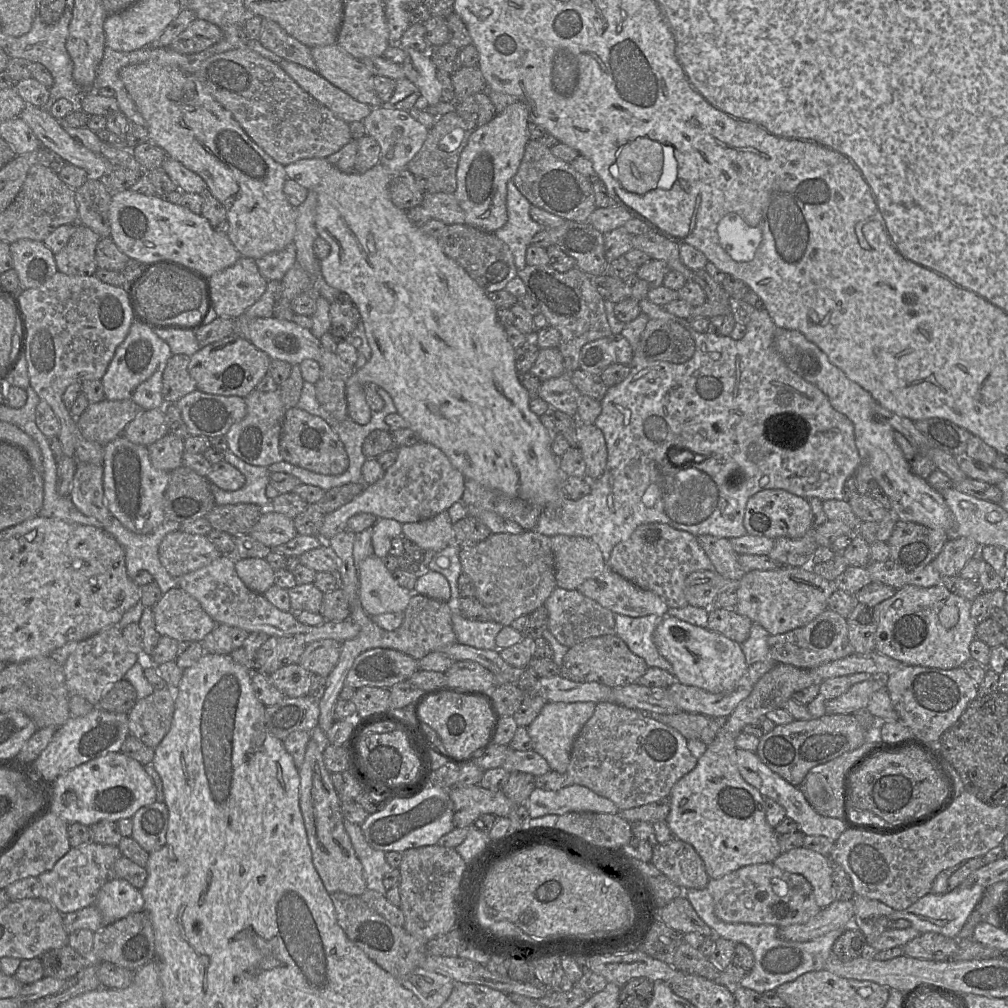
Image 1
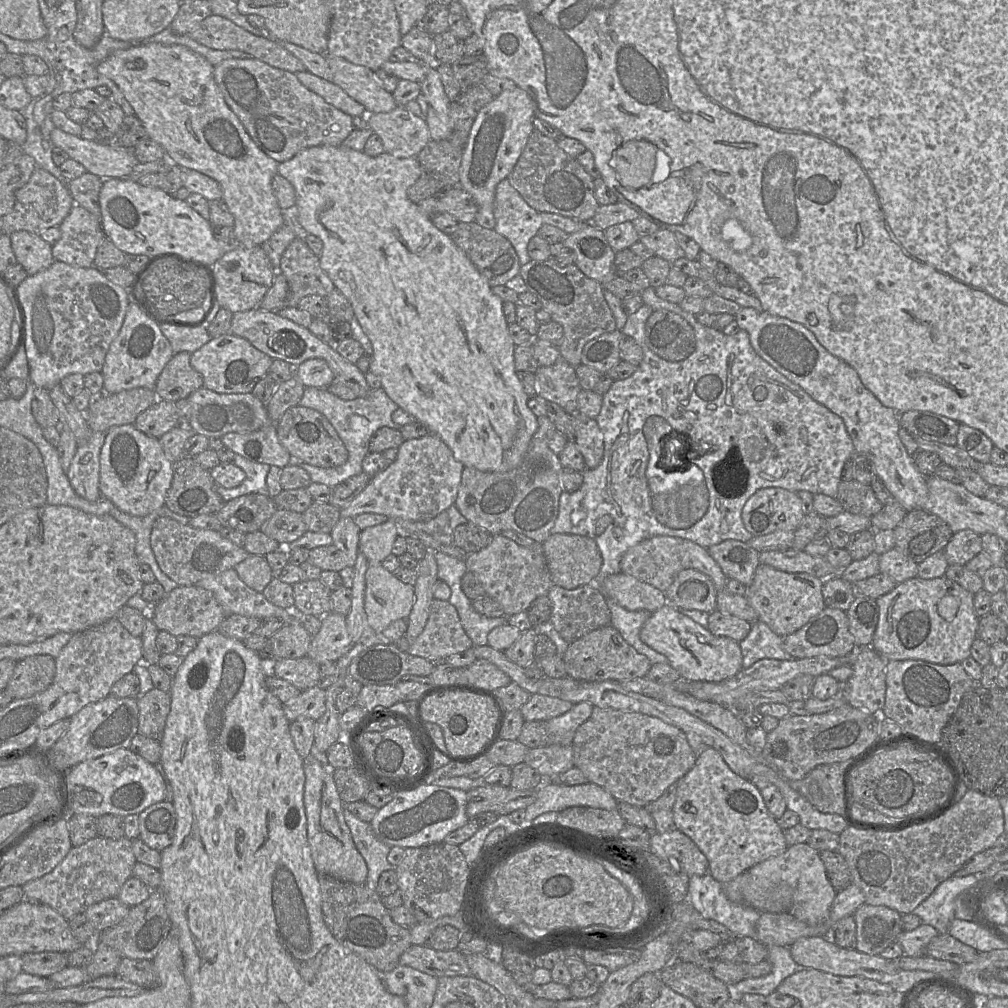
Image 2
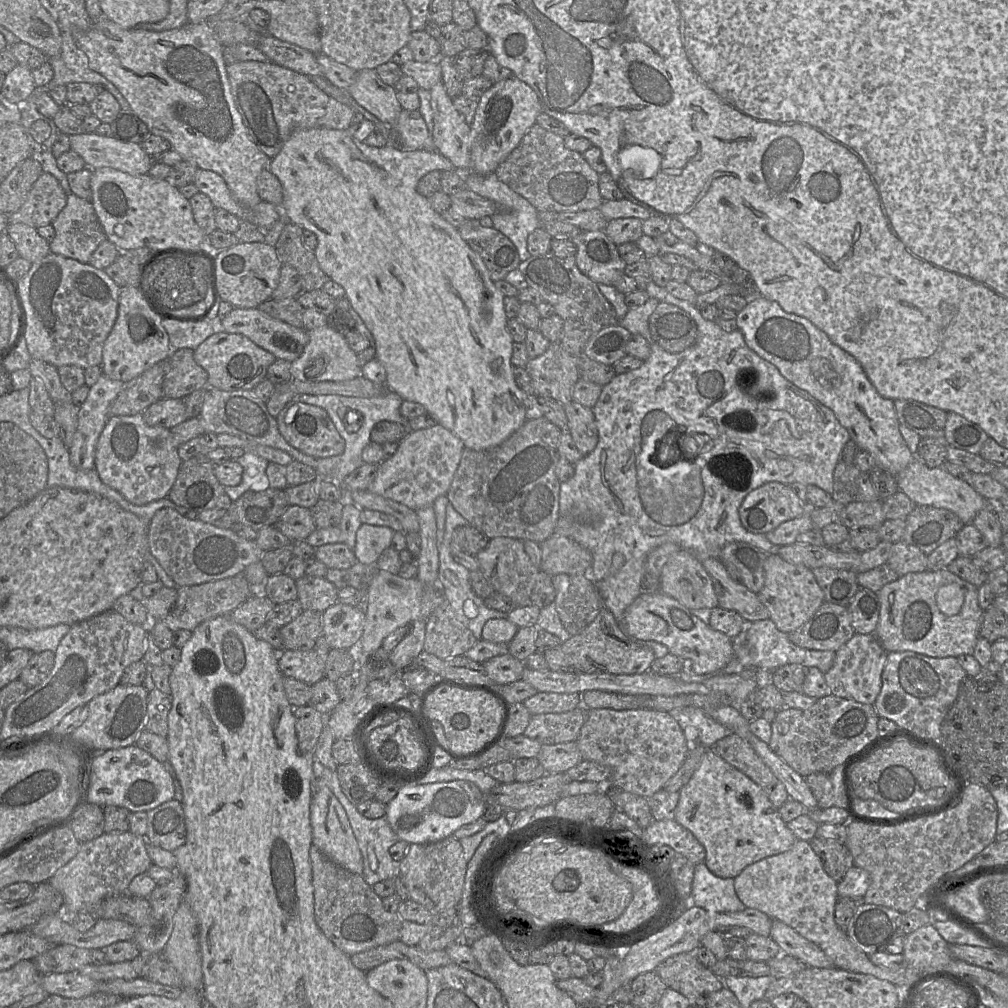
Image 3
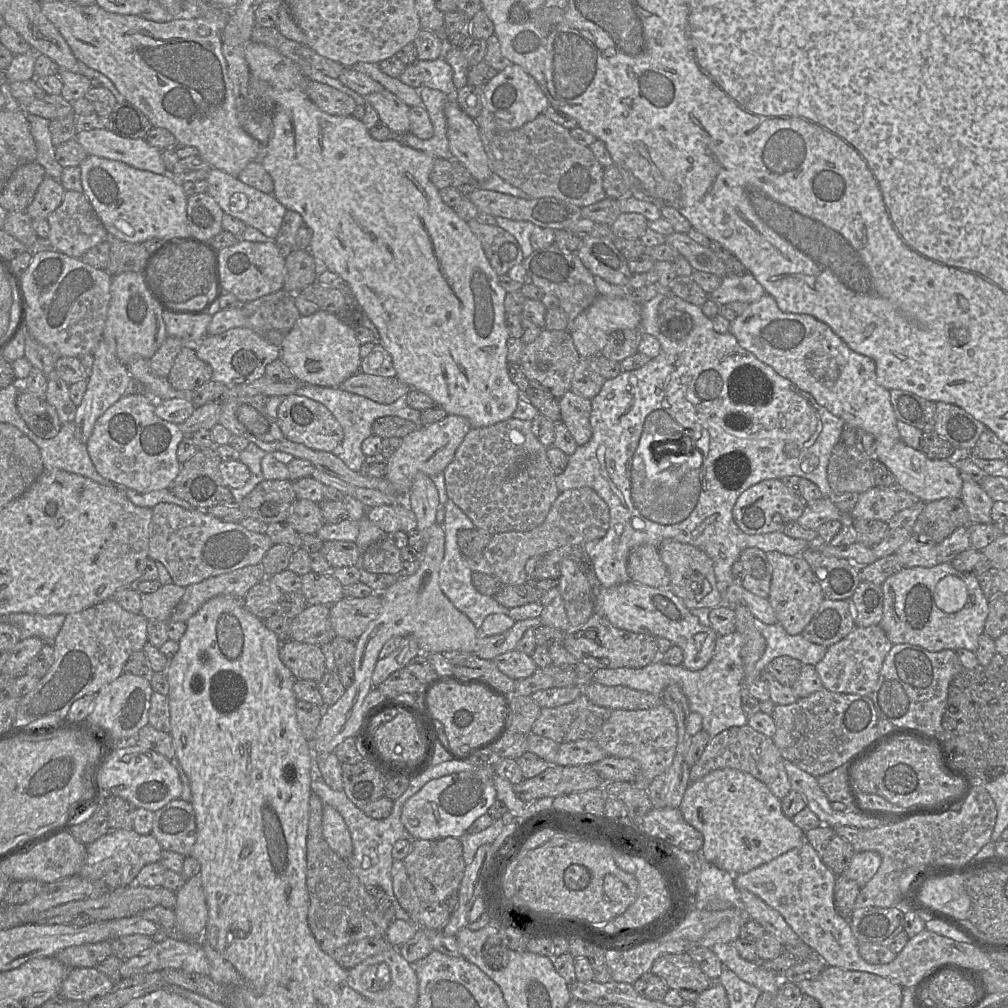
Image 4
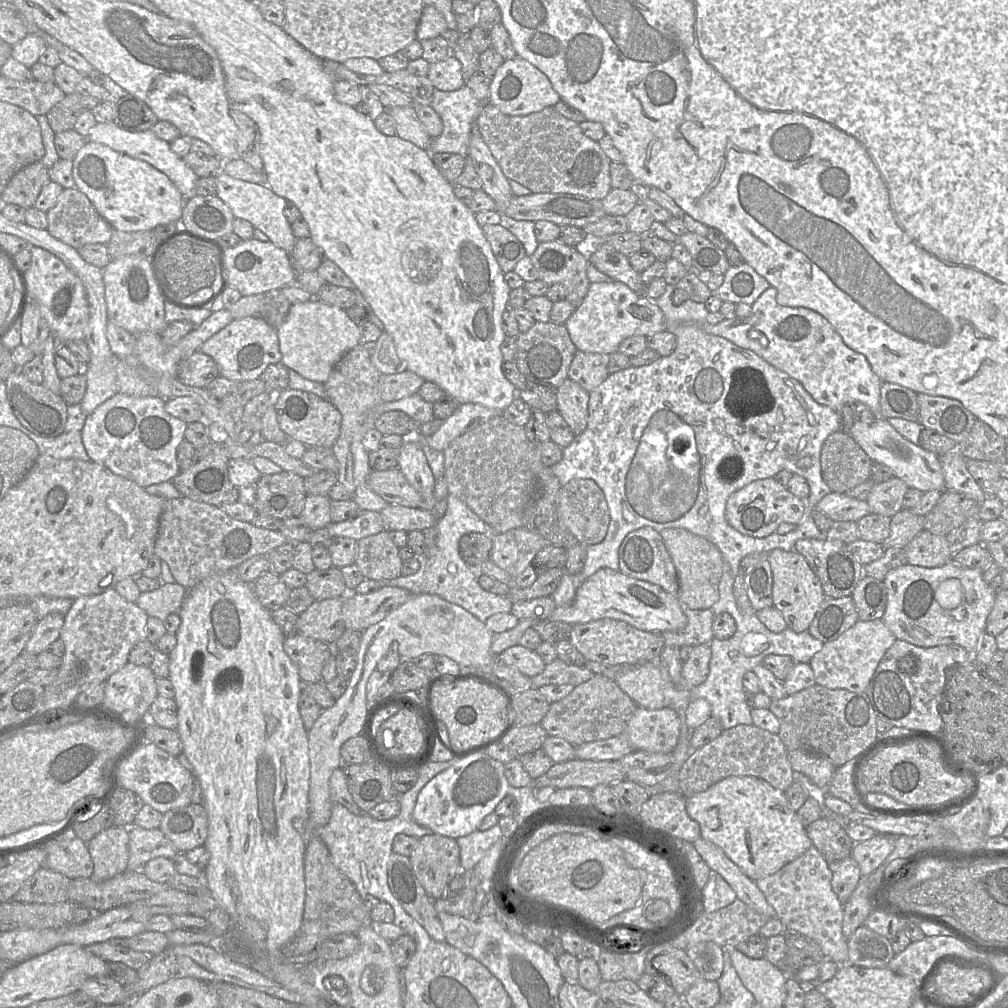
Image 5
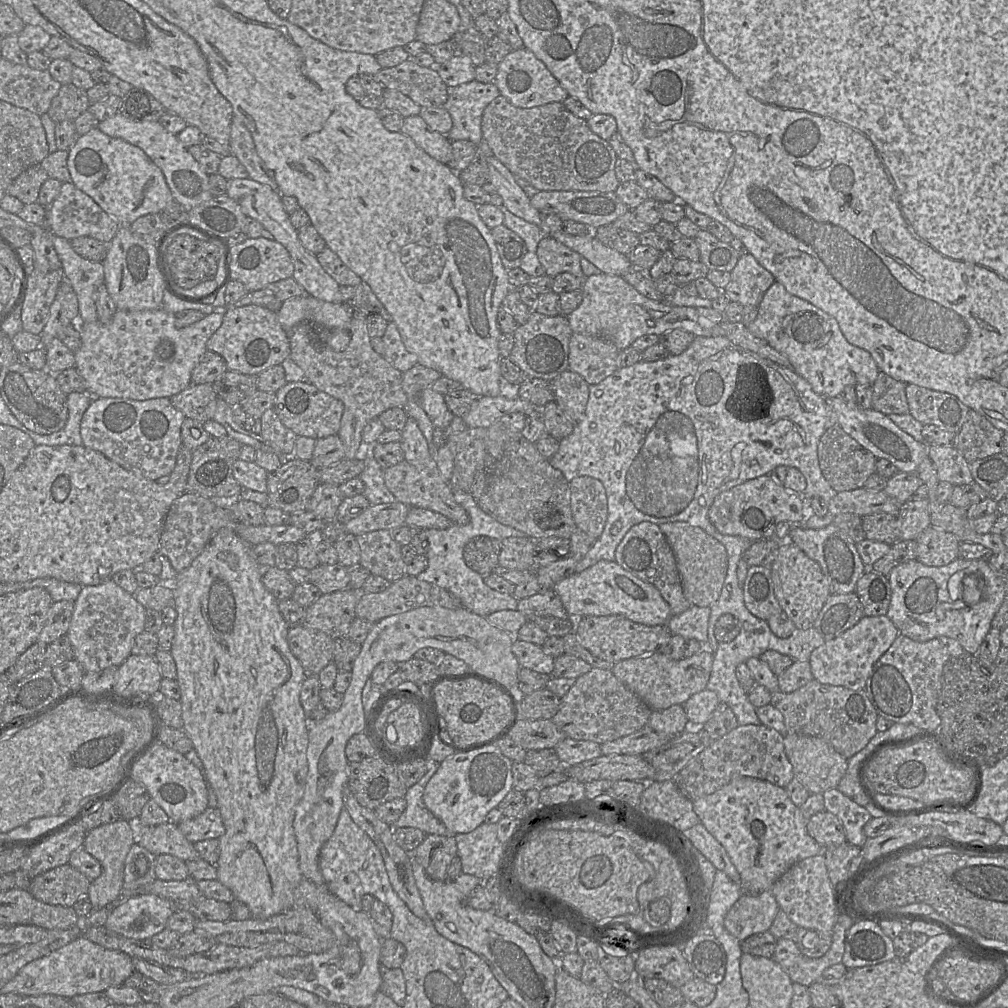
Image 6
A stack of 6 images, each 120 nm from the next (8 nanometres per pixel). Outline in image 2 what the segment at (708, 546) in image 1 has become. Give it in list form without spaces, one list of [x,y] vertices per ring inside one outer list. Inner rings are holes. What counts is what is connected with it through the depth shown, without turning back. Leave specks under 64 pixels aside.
[[[726,540],[707,550],[729,579],[738,580],[745,586],[752,584],[761,564],[760,552],[739,540]]]

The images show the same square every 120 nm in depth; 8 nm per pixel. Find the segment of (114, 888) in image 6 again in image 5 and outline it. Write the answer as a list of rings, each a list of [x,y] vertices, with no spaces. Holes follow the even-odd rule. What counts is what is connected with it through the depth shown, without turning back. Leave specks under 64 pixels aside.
[[[112,826],[95,835],[87,847],[94,871],[91,879],[103,882],[127,871],[129,859],[129,834],[124,826]]]

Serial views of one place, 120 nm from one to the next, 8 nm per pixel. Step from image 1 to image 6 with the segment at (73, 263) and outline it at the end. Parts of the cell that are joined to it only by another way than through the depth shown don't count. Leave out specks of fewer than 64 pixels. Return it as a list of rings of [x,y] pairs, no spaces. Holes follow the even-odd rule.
[[[72,182],[62,184],[59,195],[46,208],[46,226],[54,235],[69,241],[78,237],[92,237],[110,244],[122,224],[104,211],[89,195],[78,189]]]

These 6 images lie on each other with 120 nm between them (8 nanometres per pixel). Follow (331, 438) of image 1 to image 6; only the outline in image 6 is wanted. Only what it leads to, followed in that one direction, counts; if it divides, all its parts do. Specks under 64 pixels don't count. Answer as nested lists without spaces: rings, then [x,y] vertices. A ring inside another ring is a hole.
[[[287,382],[277,391],[273,409],[281,423],[297,436],[318,440],[338,434],[344,404],[309,382]]]

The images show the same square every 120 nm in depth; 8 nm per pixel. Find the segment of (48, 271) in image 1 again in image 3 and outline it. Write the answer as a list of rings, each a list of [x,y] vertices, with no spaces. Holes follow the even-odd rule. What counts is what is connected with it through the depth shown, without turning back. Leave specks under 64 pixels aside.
[[[9,223],[5,232],[15,244],[19,256],[31,263],[50,253],[49,242],[32,226],[24,223]]]

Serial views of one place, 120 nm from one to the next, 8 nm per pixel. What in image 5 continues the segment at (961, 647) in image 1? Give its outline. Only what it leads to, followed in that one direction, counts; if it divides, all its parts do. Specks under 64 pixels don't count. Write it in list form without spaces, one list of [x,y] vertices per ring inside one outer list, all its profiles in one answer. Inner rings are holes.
[[[953,561],[935,568],[905,564],[891,570],[884,579],[887,594],[887,607],[883,616],[885,625],[897,639],[915,646],[931,648],[957,644],[973,656],[986,632],[986,621],[994,606],[997,591],[984,581],[983,571],[963,567]],[[949,578],[958,579],[964,589],[963,602],[951,610],[942,608],[936,600],[939,584]]]

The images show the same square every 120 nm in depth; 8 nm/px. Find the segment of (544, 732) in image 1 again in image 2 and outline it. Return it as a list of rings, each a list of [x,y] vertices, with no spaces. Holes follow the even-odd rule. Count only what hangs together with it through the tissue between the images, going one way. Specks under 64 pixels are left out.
[[[579,702],[563,715],[546,721],[548,744],[571,746],[576,730],[591,716],[593,707],[589,702]]]

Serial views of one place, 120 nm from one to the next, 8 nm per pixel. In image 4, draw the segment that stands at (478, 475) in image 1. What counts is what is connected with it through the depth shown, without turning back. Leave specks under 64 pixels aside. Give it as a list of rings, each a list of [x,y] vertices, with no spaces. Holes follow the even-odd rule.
[[[250,41],[245,49],[245,59],[251,76],[271,86],[272,99],[275,102],[272,136],[265,146],[260,145],[259,158],[256,161],[260,161],[272,177],[275,198],[287,210],[299,213],[304,225],[312,231],[308,250],[320,267],[337,273],[348,283],[368,318],[377,327],[380,343],[392,357],[396,377],[411,390],[419,390],[429,395],[448,415],[465,417],[471,428],[491,426],[511,418],[523,394],[511,381],[507,371],[506,343],[510,338],[505,325],[504,300],[507,292],[500,285],[499,276],[490,265],[478,237],[471,231],[468,223],[442,201],[439,190],[430,181],[430,173],[436,157],[413,149],[398,139],[375,140],[361,120],[353,116],[330,115],[320,110],[305,92],[305,81],[308,78],[301,73],[292,60],[275,49]]]

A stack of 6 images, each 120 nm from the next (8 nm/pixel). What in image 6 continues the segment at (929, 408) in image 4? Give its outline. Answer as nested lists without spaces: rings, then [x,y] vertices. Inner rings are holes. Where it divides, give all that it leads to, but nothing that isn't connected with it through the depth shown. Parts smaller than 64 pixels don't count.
[[[879,371],[872,385],[872,409],[886,416],[909,413],[905,392],[906,385],[904,382]]]

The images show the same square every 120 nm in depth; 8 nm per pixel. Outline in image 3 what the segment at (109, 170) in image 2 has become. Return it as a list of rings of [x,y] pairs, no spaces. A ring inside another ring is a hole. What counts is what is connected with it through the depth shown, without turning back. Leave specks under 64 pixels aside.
[[[96,132],[71,135],[69,139],[71,149],[80,155],[84,159],[86,167],[92,170],[109,167],[130,175],[144,175],[148,174],[154,164],[153,158],[137,143],[123,142],[112,136],[106,137]]]

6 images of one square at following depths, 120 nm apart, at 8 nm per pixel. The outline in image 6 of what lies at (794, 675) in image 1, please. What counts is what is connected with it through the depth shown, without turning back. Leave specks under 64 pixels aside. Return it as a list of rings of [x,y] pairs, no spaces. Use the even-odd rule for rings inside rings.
[[[753,777],[734,778],[714,793],[693,800],[693,809],[704,827],[724,847],[740,875],[744,893],[759,894],[774,883],[794,864],[823,853],[823,847],[807,832],[807,821],[790,799],[786,788]]]

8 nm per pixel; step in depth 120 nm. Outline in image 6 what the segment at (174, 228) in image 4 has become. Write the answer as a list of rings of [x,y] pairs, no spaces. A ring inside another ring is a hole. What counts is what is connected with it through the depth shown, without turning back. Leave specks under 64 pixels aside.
[[[98,127],[79,137],[68,153],[72,183],[122,225],[146,214],[160,213],[174,197],[162,170],[139,147],[103,133]]]

